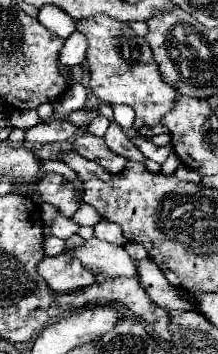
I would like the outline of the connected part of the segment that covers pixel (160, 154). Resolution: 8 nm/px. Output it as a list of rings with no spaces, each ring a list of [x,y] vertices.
[[[134,129],[124,130],[124,133],[134,142],[145,157],[159,164],[162,164],[173,151],[171,144],[156,146],[150,140],[141,137],[139,134],[137,135]]]

